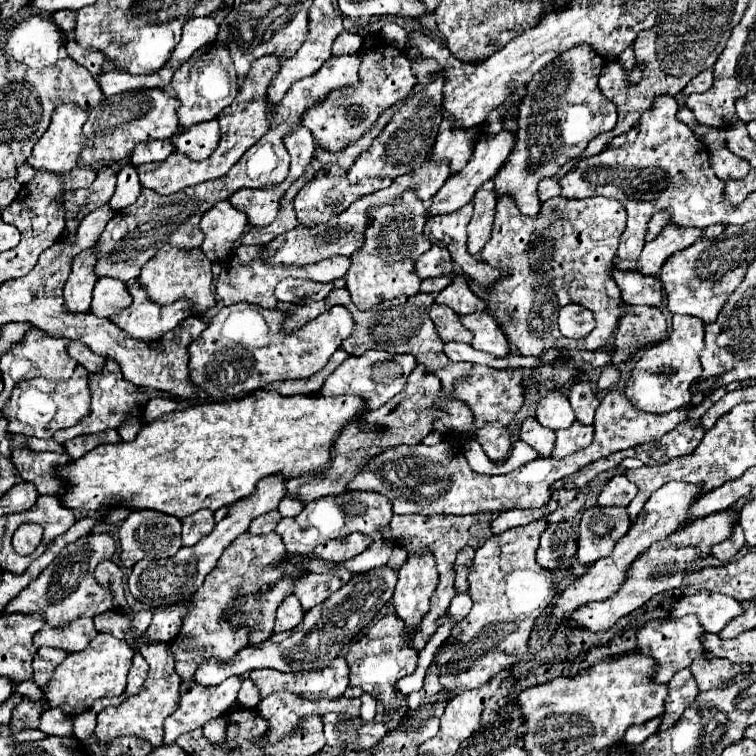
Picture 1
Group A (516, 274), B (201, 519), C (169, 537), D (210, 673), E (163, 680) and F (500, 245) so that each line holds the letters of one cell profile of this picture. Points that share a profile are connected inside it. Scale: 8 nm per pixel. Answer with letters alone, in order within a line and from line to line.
A F
B
C
D
E

